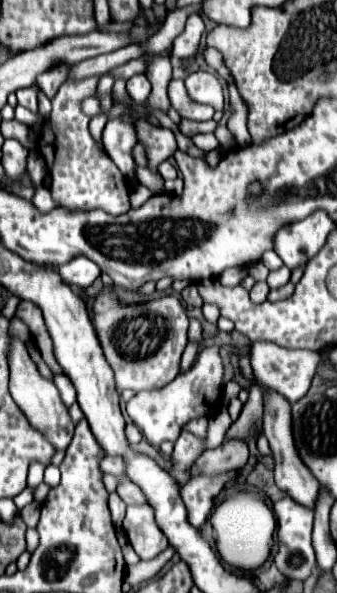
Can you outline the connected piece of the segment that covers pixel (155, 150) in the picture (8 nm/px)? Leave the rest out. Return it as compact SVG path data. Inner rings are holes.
M137 122L137 142L145 146L147 168L157 174L157 166L173 156L177 150L175 136L169 128L149 126L147 122Z

